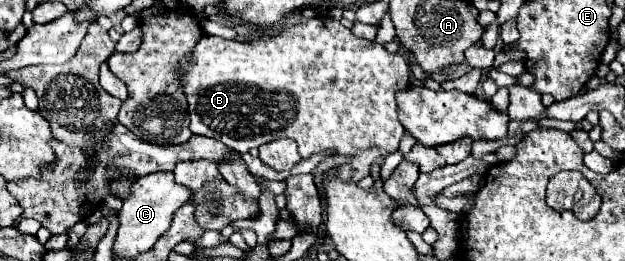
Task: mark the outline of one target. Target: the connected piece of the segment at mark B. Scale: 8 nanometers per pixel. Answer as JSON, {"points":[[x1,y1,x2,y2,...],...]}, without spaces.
{"points":[[316,16,306,24,282,30,278,36,252,42,206,34,196,44,192,60,180,60,180,74,180,88,188,100,190,132,220,140,238,154,276,138,292,138,298,142,302,158,330,148,338,154,352,154,352,162,340,166,340,176,358,182,370,174,370,166,378,156,396,152,404,136,396,112,396,92,408,88,410,66,406,58,400,52,390,54,378,42,352,36,348,28,332,18]]}

